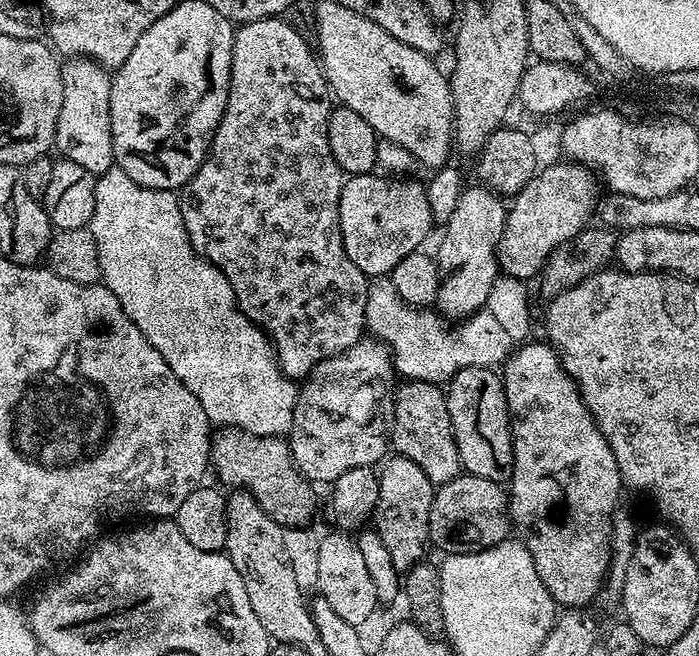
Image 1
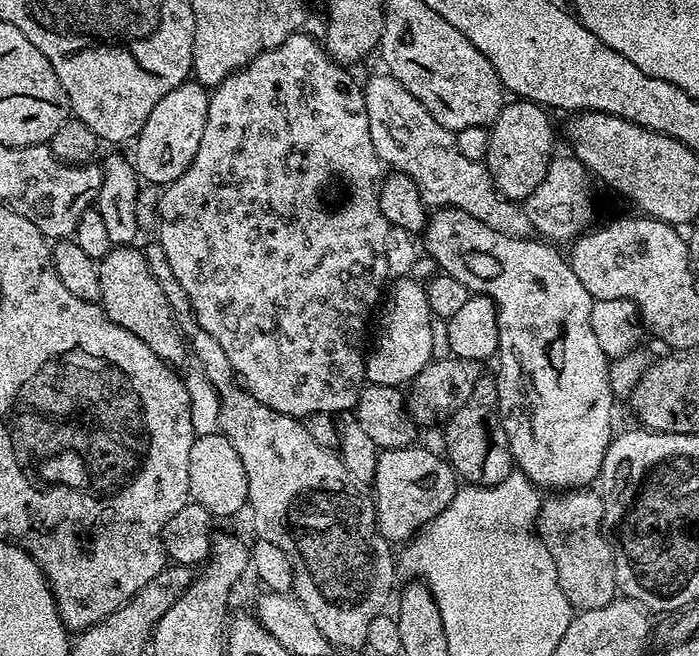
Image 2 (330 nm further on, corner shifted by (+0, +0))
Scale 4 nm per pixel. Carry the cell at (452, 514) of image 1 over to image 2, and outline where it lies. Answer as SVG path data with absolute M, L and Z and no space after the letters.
M420 447L385 448L378 458L370 492L374 497L376 527L389 542L411 541L425 524L450 506L458 487L456 471L447 459L439 451Z

